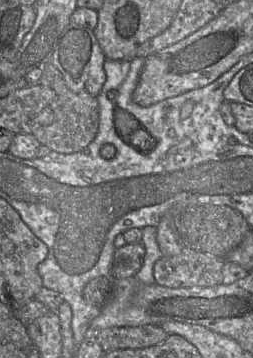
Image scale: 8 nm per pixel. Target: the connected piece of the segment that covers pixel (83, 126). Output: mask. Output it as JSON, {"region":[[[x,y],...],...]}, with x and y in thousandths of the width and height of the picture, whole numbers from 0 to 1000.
{"region":[[[206,159],[166,187],[166,212],[154,235],[206,246],[225,268],[221,330],[178,352],[134,358],[126,374],[146,394],[194,411],[202,419],[273,430],[332,416],[375,383],[391,344],[391,293],[379,271],[328,254],[296,260],[281,254],[237,204],[209,182]]]}

